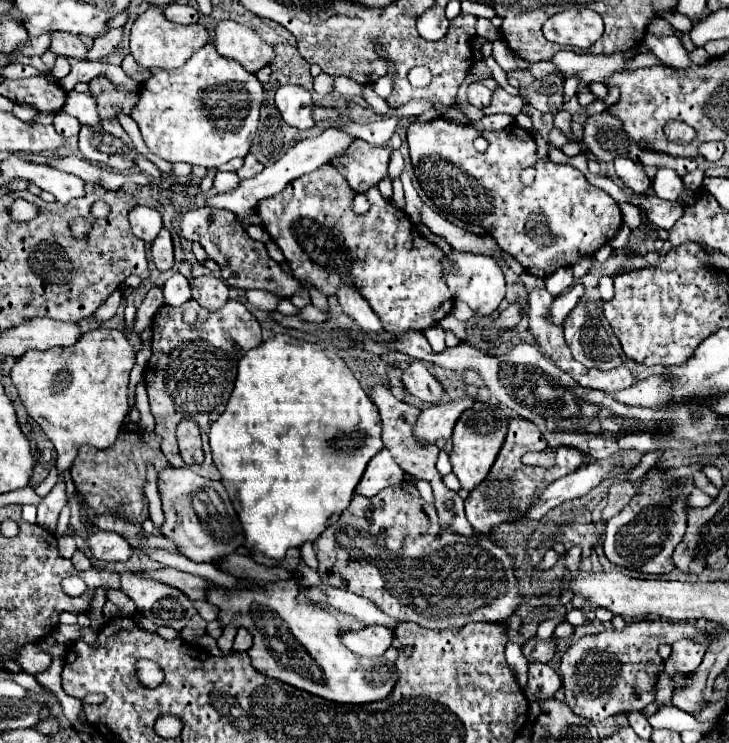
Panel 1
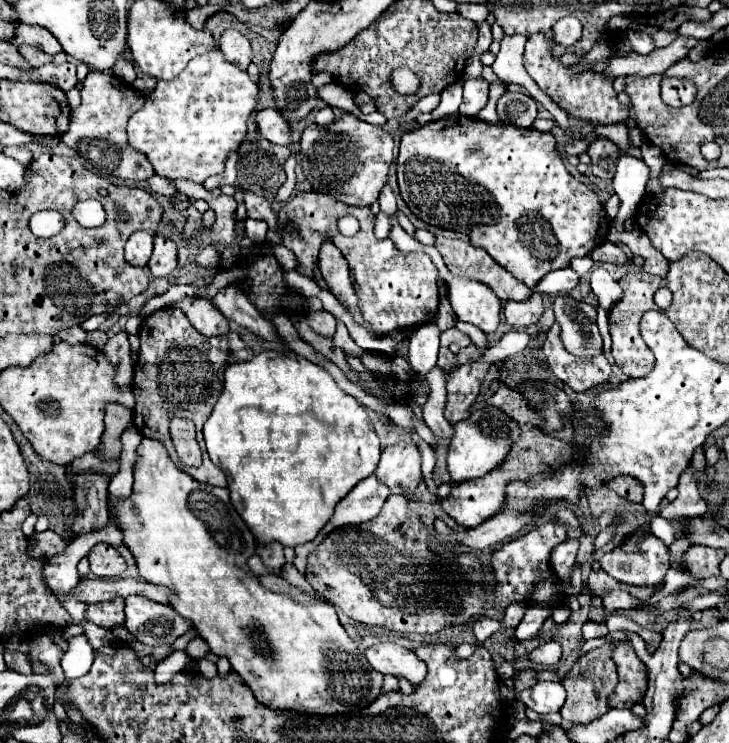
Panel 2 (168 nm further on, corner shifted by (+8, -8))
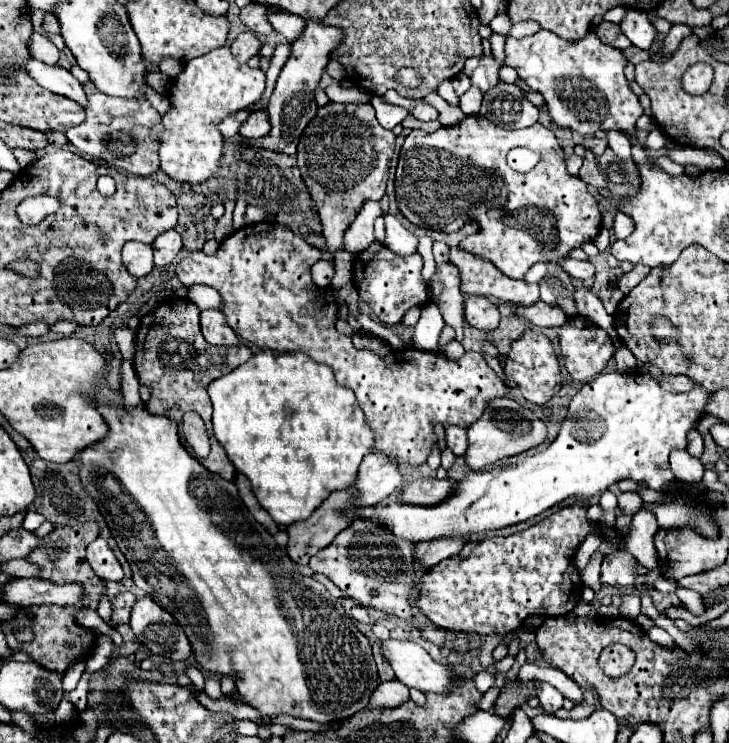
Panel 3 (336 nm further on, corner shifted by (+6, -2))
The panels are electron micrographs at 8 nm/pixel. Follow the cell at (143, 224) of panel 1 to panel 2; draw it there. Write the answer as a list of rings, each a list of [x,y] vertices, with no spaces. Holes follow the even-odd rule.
[[[136,231],[124,247],[124,259],[130,265],[146,267],[150,255],[152,255],[152,235],[148,231]]]

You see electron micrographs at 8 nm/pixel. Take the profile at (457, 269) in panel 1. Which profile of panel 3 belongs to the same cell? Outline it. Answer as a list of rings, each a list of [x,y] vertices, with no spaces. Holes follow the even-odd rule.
[[[466,295],[464,317],[472,327],[478,327],[484,331],[494,331],[500,323],[498,307],[484,295]]]

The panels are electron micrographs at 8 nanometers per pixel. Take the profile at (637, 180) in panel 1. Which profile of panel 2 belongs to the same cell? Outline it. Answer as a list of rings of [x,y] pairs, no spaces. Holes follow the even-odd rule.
[[[620,155],[620,161],[616,165],[616,175],[612,179],[614,191],[620,197],[620,211],[614,219],[614,227],[624,229],[624,221],[632,219],[642,197],[644,187],[650,179],[650,167],[632,155]]]

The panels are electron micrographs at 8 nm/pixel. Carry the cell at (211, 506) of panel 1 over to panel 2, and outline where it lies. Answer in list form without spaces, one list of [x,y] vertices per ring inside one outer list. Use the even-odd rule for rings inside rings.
[[[142,439],[140,447],[138,447],[138,461],[134,463],[134,487],[132,487],[132,495],[126,499],[120,499],[114,507],[110,507],[114,521],[118,525],[118,529],[122,531],[122,541],[124,545],[130,549],[130,553],[136,559],[136,567],[138,573],[144,581],[148,583],[156,583],[162,587],[168,587],[170,591],[170,601],[168,605],[172,609],[178,611],[180,617],[188,619],[192,623],[192,627],[198,631],[198,635],[208,643],[210,653],[214,653],[216,657],[226,657],[232,665],[232,669],[240,675],[240,679],[250,687],[250,691],[254,693],[254,697],[260,703],[266,703],[266,707],[272,707],[272,711],[300,711],[300,713],[310,713],[310,715],[336,715],[336,713],[352,713],[352,711],[360,711],[360,707],[368,707],[368,703],[372,703],[382,689],[382,677],[378,671],[374,671],[368,661],[364,659],[362,653],[354,651],[354,641],[348,637],[346,629],[340,625],[336,609],[332,603],[310,603],[310,605],[298,605],[294,599],[290,599],[284,593],[274,593],[270,589],[266,589],[260,583],[260,577],[254,575],[246,561],[256,553],[256,539],[252,535],[252,531],[248,531],[248,525],[244,523],[244,519],[240,519],[238,511],[232,507],[230,503],[230,491],[222,489],[222,487],[214,487],[214,485],[206,485],[200,483],[196,479],[192,479],[190,475],[186,475],[182,469],[178,469],[172,459],[166,453],[166,447],[158,441],[158,439]]]

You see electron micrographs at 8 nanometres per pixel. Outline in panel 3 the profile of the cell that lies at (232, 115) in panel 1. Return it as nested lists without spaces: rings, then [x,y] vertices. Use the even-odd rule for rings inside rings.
[[[228,45],[188,61],[170,87],[170,109],[162,115],[162,133],[158,137],[160,171],[180,183],[204,183],[216,175],[224,147],[218,123],[254,105],[264,93],[264,79],[260,69],[238,63]]]

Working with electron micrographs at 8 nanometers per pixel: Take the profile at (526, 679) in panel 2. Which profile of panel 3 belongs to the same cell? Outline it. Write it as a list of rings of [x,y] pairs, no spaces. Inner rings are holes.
[[[510,681],[502,687],[502,693],[500,697],[496,699],[496,705],[494,705],[494,713],[498,713],[500,717],[510,717],[512,709],[526,703],[530,699],[534,691],[534,681],[530,681],[528,685],[520,683],[520,681]]]

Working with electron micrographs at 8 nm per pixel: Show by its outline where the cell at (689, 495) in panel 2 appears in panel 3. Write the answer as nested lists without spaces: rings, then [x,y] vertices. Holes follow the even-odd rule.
[[[692,429],[692,431],[688,433],[688,449],[686,449],[686,451],[688,451],[692,457],[700,459],[702,449],[704,449],[704,441],[702,441],[702,437],[700,437],[700,433],[698,433],[696,429]]]

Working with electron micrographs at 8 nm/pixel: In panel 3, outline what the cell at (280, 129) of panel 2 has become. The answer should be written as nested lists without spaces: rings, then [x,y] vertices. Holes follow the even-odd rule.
[[[254,111],[248,121],[240,127],[240,135],[248,137],[248,139],[258,139],[264,137],[266,133],[270,133],[270,121],[268,121],[268,113],[266,111]]]

